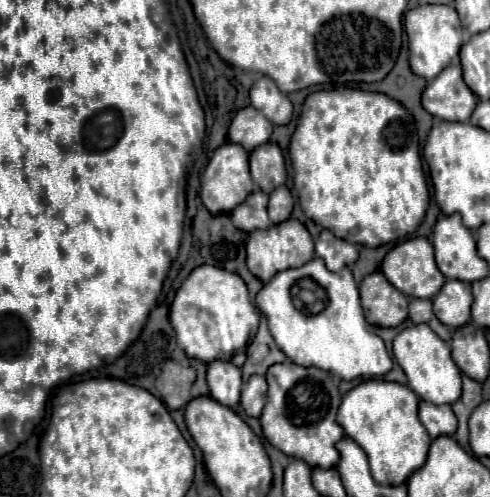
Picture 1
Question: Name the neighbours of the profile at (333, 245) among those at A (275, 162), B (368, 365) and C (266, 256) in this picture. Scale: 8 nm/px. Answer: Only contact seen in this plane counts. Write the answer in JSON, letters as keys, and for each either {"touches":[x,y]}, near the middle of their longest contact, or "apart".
{"A":"apart","B":{"touches":[323,259]},"C":{"touches":[314,248]}}

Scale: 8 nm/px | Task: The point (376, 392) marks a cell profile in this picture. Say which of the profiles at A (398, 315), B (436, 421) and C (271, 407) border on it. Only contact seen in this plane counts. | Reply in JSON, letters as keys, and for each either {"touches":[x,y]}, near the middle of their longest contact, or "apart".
{"A":"apart","B":{"touches":[421,422]},"C":{"touches":[337,414]}}

